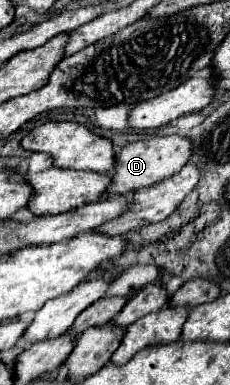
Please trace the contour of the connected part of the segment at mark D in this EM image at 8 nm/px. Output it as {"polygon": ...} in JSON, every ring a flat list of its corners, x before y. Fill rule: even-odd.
{"polygon":[[164,135,164,137,152,137,136,143,128,143,116,153,116,167,112,173,112,183,102,195,102,199,108,199,112,195,126,195,130,191,138,191,142,187,150,187,174,173,178,173,190,159,192,143,180,135]]}

